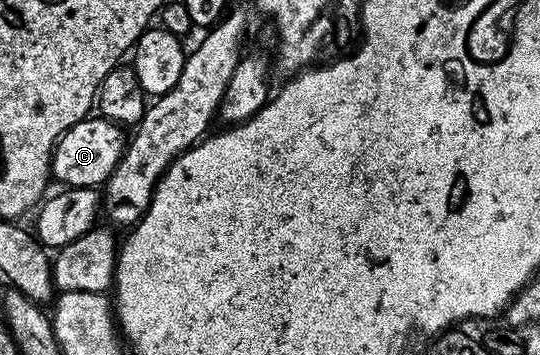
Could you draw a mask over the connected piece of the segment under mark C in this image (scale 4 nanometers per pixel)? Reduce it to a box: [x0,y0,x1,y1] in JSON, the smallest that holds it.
[51,118,127,188]

